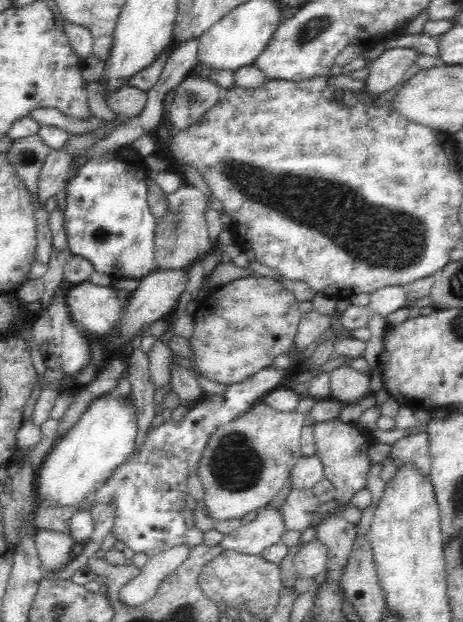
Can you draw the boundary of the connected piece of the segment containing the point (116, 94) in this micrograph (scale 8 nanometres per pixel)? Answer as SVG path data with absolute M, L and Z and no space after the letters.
M121 86L105 96L105 103L111 111L126 119L140 114L146 104L148 93L132 86Z

